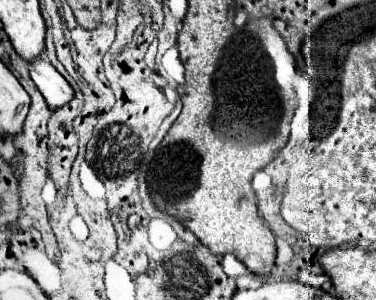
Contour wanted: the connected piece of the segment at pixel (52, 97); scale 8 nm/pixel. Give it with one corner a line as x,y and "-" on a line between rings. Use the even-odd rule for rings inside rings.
41,54
29,62
29,76
35,82
41,96
51,106
51,110
55,110
57,106
63,106
65,102
69,102
73,98
73,88
53,68
53,64
47,60
45,54

